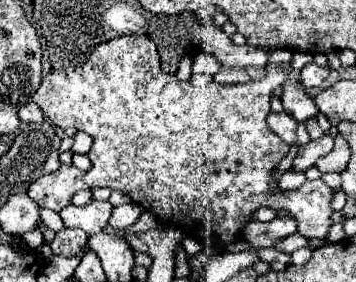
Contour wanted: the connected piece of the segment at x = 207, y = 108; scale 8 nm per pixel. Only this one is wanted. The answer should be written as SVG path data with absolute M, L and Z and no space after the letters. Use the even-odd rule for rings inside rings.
M126 35L104 42L88 54L88 60L66 72L50 72L42 78L34 102L42 112L52 120L54 126L76 128L93 138L88 152L92 167L88 172L78 168L60 168L54 174L38 178L30 188L28 196L44 208L60 212L70 204L70 198L78 190L92 190L96 186L118 190L130 196L134 202L140 202L154 218L166 226L176 226L176 214L182 214L192 220L212 224L218 244L226 252L242 252L242 230L252 220L252 214L260 206L272 206L274 210L288 210L300 228L300 234L306 238L326 238L332 226L332 190L322 180L306 180L298 190L284 192L274 180L274 170L280 160L288 154L288 144L280 140L266 122L270 114L270 98L276 86L286 80L290 64L282 68L268 68L266 76L256 82L222 86L210 82L208 86L192 86L190 80L178 80L174 74L160 70L160 58L156 44L144 35Z

